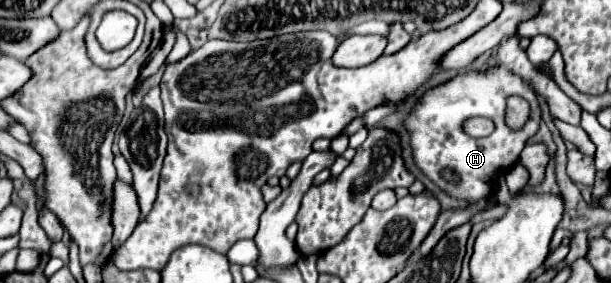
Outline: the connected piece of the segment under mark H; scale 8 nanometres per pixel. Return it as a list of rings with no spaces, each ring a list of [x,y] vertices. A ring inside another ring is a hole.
[[[494,65],[486,71],[474,71],[460,73],[452,77],[450,81],[426,89],[416,103],[412,105],[412,111],[404,119],[404,127],[410,135],[410,147],[416,167],[444,193],[448,193],[454,199],[464,199],[466,203],[480,201],[484,197],[492,197],[496,193],[494,177],[508,171],[510,165],[514,165],[520,157],[520,151],[524,149],[526,141],[538,131],[540,125],[540,103],[536,99],[536,93],[526,87],[522,77],[516,73],[510,73],[504,65]],[[508,95],[520,95],[530,103],[532,115],[524,129],[510,131],[504,123],[506,113],[506,97]],[[470,117],[488,117],[494,121],[496,131],[488,137],[474,139],[462,131],[462,125]],[[444,167],[454,169],[460,175],[458,185],[450,185],[440,177],[440,171]]]

